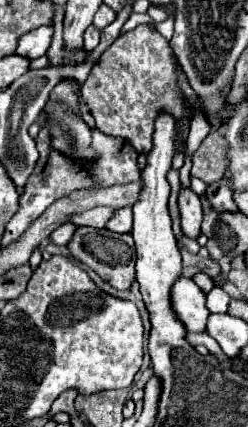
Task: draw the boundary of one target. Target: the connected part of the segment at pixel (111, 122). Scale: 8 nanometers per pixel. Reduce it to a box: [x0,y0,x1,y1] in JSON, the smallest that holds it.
[82,24,192,154]

